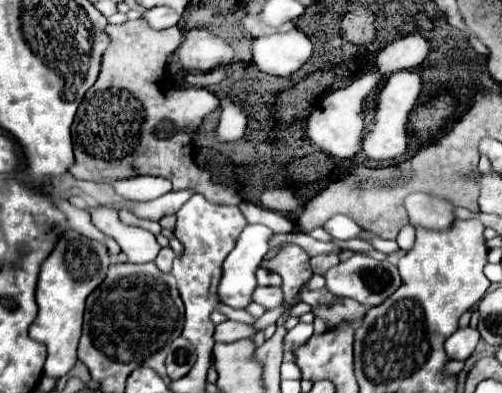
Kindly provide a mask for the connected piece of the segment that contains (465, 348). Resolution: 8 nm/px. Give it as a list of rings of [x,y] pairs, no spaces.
[[[470,325],[462,327],[462,329],[458,329],[454,335],[450,335],[446,339],[446,343],[444,343],[446,355],[450,359],[462,359],[464,361],[464,359],[468,359],[474,353],[478,341],[480,341],[478,329],[470,327]]]

